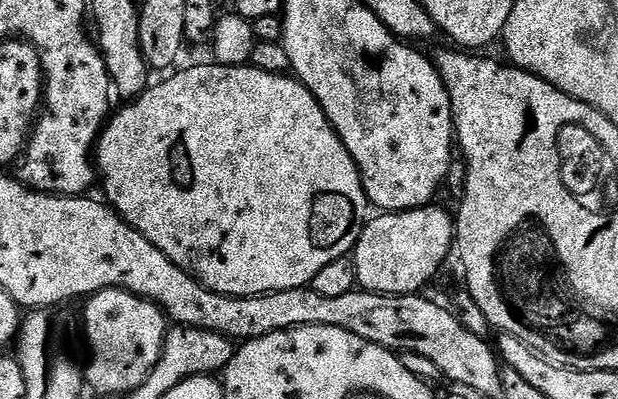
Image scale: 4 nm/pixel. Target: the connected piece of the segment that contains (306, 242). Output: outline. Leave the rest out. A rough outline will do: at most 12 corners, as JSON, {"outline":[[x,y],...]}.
{"outline":[[179,71],[108,205],[232,298],[346,257],[361,173],[296,77]]}

